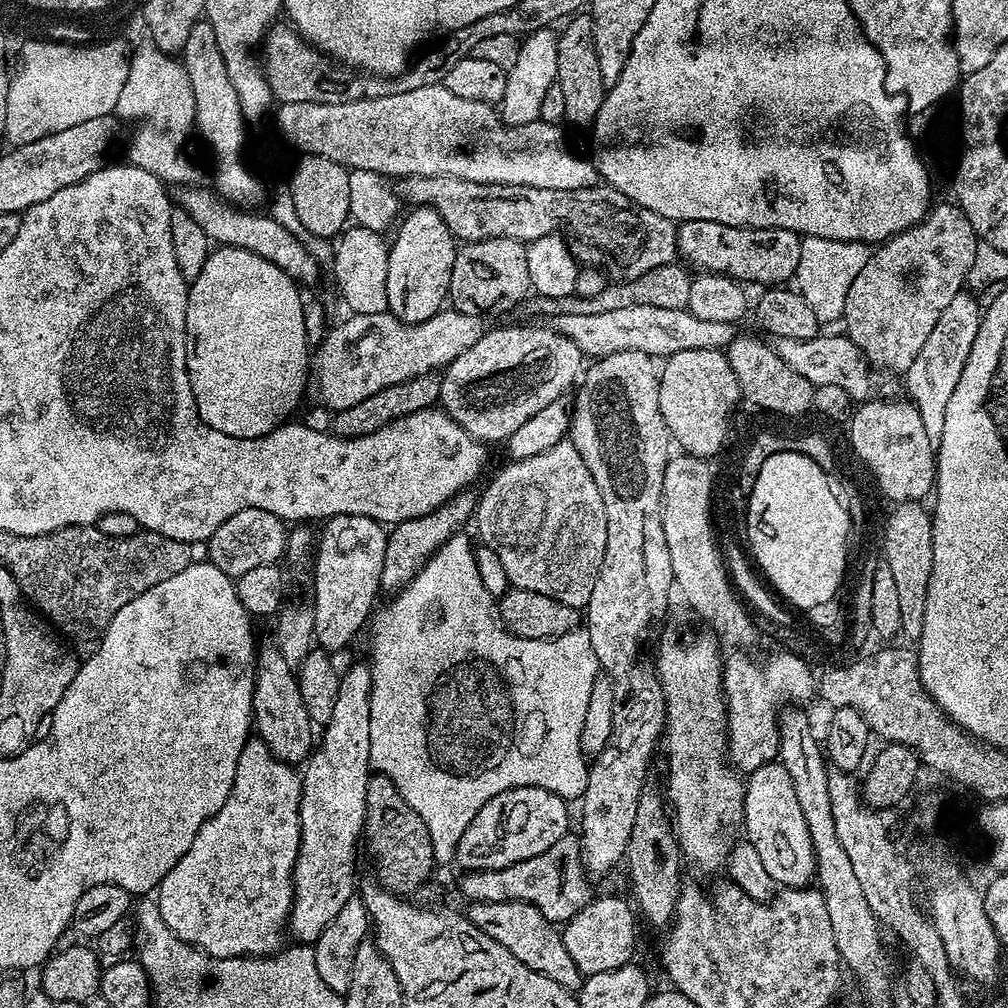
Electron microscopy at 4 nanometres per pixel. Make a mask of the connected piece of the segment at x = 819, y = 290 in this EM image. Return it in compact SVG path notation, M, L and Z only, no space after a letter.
M806 236L801 239L802 254L798 254L798 270L794 277L795 287L800 296L806 298L814 318L822 326L828 326L844 315L846 294L850 292L850 282L858 278L858 270L866 266L870 255L869 245L862 242L842 242L830 238Z

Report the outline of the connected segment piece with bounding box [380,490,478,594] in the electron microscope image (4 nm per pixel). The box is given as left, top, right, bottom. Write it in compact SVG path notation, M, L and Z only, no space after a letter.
M472 490L459 492L457 496L451 496L447 504L436 508L430 514L401 520L387 533L388 541L382 558L382 574L380 575L380 587L388 594L395 593L397 590L408 584L416 576L421 565L425 563L436 552L436 549L444 543L448 537L461 531L464 523L473 519L477 493Z

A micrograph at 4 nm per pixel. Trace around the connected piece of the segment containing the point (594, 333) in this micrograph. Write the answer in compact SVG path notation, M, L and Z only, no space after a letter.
M629 306L602 314L562 314L551 317L550 324L561 336L570 338L570 342L574 342L580 353L588 358L609 356L622 350L642 350L642 354L653 358L667 358L682 350L724 350L738 335L736 324L694 318L687 307Z

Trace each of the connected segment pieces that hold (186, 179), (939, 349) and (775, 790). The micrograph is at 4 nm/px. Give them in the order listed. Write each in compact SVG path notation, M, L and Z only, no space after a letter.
M152 41L137 43L129 55L126 82L113 111L121 121L141 122L130 140L127 163L154 174L170 186L197 185L201 181L200 170L186 152L186 140L195 123L192 102L193 91L183 63L158 50Z
M961 290L950 298L937 322L930 330L929 337L914 356L913 362L904 373L907 395L919 411L922 424L929 435L930 442L935 448L941 442L942 425L945 422L946 405L957 385L961 370L964 368L965 358L968 357L973 340L977 336L978 326L982 315L981 305L966 290Z
M779 762L763 764L758 770L749 773L744 791L743 828L746 840L753 844L767 873L777 885L804 886L815 877L815 852L806 819L795 797L790 774Z

